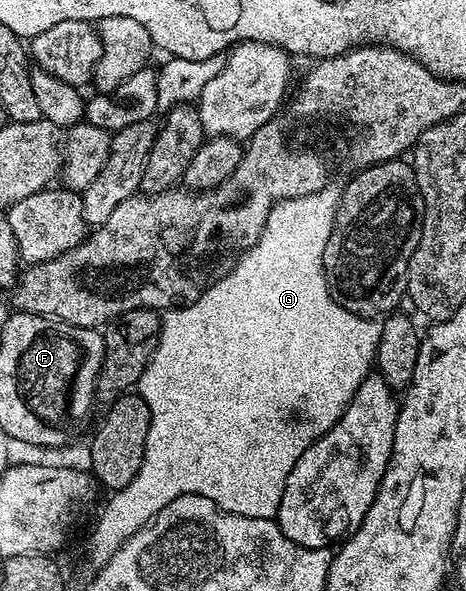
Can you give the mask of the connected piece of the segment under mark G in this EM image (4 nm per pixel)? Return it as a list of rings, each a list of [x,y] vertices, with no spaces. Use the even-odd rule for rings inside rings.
[[[326,186],[320,192],[307,194],[290,200],[280,200],[271,210],[267,218],[267,226],[253,246],[241,255],[236,266],[222,276],[220,280],[213,281],[208,288],[193,304],[174,306],[161,316],[161,337],[157,343],[155,354],[151,362],[143,370],[141,381],[135,385],[136,391],[147,402],[147,410],[151,410],[151,426],[147,430],[147,442],[143,450],[143,464],[139,466],[139,474],[131,478],[131,482],[125,488],[116,489],[113,496],[105,504],[93,533],[89,536],[89,557],[85,564],[90,570],[96,570],[107,566],[109,557],[131,538],[143,525],[149,524],[171,502],[175,502],[177,496],[183,494],[199,494],[203,498],[211,498],[223,510],[231,514],[243,514],[247,518],[274,519],[279,510],[279,502],[283,498],[283,486],[287,482],[287,474],[299,462],[303,450],[307,450],[327,430],[339,422],[339,418],[345,412],[345,407],[351,402],[355,390],[365,381],[371,372],[371,352],[365,348],[357,348],[357,324],[358,317],[352,314],[329,292],[329,283],[325,281],[325,267],[323,266],[323,250],[327,250],[327,242],[331,238],[331,230],[337,213],[339,199],[338,189]]]

